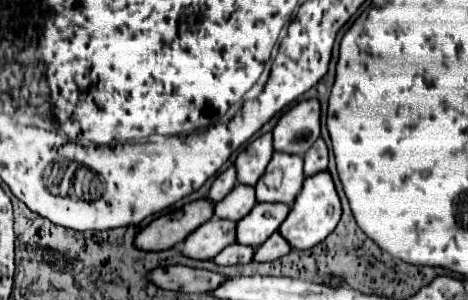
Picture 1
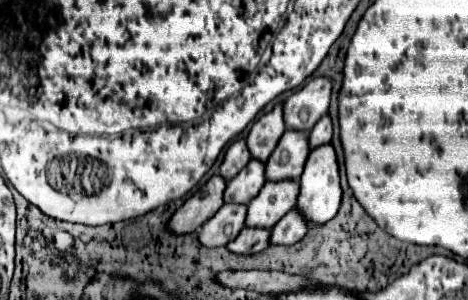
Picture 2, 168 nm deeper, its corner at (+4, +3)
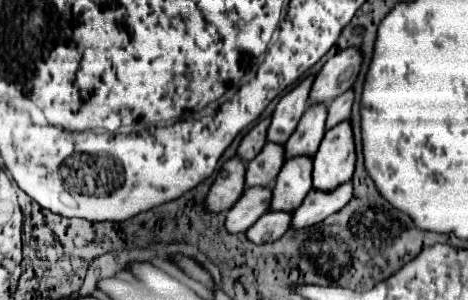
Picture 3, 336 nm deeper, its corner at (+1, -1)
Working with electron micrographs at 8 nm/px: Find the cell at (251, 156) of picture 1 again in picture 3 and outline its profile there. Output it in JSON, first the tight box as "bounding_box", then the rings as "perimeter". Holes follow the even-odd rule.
{"bounding_box":[266,76,314,144],"perimeter":[[[314,76],[306,78],[294,90],[290,90],[286,96],[282,96],[282,100],[278,102],[278,106],[272,114],[272,122],[268,126],[266,142],[284,144],[290,138],[290,134],[296,130],[298,120],[306,112],[306,100],[308,100],[312,80],[314,80]]]}

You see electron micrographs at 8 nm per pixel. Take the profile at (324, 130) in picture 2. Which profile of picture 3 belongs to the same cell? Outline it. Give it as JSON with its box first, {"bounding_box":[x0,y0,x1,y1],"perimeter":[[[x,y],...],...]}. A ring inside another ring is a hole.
{"bounding_box":[326,90,354,130],"perimeter":[[[352,90],[344,92],[342,96],[338,96],[330,106],[328,106],[328,118],[326,118],[326,130],[334,128],[340,122],[346,122],[350,118],[350,108],[352,108],[352,100],[354,94]]]}

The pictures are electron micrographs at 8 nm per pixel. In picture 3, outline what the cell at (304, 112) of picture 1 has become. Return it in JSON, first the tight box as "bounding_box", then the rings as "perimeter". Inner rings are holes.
{"bounding_box":[308,48,362,104],"perimeter":[[[348,48],[332,56],[324,68],[316,74],[308,104],[330,104],[334,98],[344,94],[348,88],[352,88],[358,72],[360,72],[362,56],[356,48]]]}

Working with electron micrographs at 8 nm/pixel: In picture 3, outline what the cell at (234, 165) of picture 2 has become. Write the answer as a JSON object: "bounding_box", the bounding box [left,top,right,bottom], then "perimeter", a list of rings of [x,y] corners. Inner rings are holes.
{"bounding_box":[236,118,270,162],"perimeter":[[[270,118],[258,122],[258,124],[242,138],[242,142],[240,142],[238,150],[236,150],[236,156],[238,156],[242,162],[250,162],[250,160],[256,156],[256,152],[262,150],[264,142],[266,142],[266,128],[268,128],[268,124],[270,124]]]}

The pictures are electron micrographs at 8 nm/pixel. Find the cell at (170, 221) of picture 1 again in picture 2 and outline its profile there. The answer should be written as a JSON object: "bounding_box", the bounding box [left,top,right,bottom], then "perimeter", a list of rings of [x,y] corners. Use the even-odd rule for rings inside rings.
{"bounding_box":[169,176,227,232],"perimeter":[[[211,176],[207,184],[197,190],[171,218],[169,228],[173,232],[195,232],[201,228],[221,206],[223,206],[223,192],[227,182],[223,176]]]}

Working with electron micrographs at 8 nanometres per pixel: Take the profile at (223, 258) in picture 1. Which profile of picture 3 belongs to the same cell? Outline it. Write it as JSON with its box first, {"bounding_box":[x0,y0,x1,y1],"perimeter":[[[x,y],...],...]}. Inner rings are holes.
{"bounding_box":[246,212,290,244],"perimeter":[[[266,212],[256,224],[252,224],[252,228],[248,228],[246,238],[252,244],[276,242],[288,228],[290,228],[288,212]]]}

